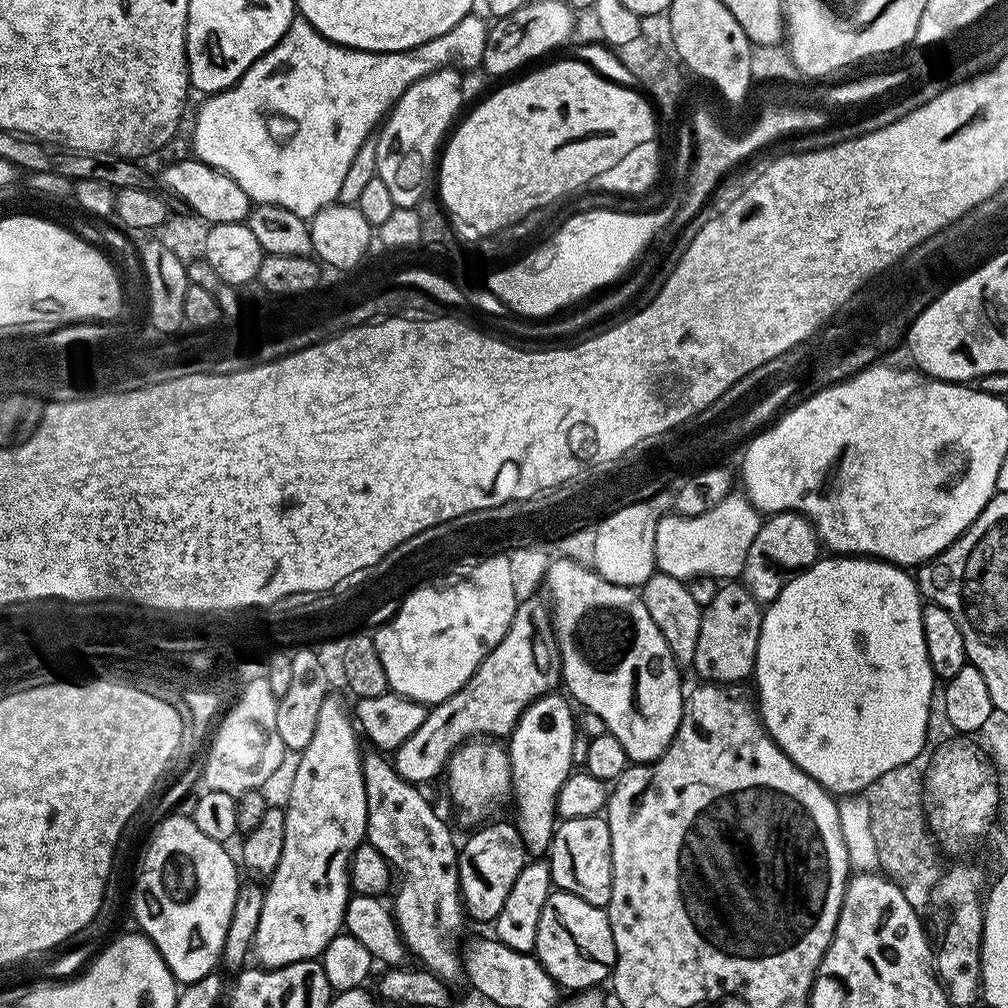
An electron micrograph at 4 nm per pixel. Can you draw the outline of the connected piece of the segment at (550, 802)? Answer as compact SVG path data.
M564 694L538 698L520 715L519 722L506 740L508 758L512 762L514 804L516 800L514 823L520 832L525 853L532 858L543 857L540 855L551 849L552 835L556 833L558 823L556 799L574 771L572 751L578 720L575 715L572 717L571 707L569 697Z

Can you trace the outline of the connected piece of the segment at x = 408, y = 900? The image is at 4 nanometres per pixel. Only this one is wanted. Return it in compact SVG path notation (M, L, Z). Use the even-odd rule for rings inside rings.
M376 750L365 751L362 778L368 811L366 840L387 858L398 877L394 888L394 915L405 949L411 955L413 952L427 971L445 982L452 982L462 972L462 952L458 944L456 948L456 939L466 921L464 898L460 895L457 841L452 841L451 830L420 793L423 791L409 780L403 780L387 755Z

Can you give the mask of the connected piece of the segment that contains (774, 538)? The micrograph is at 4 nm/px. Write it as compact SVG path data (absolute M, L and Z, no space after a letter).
M774 512L761 523L754 542L750 542L750 554L744 563L742 582L759 600L767 606L782 594L788 581L798 572L821 559L822 545L816 529L800 512Z

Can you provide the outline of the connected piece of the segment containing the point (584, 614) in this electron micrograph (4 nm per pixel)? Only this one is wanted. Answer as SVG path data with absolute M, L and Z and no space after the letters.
M556 558L551 561L546 577L546 588L552 591L552 596L556 599L556 605L554 603L551 605L550 615L552 630L556 634L556 644L560 648L560 675L563 687L565 689L568 687L566 689L567 695L577 705L580 703L581 709L594 713L598 718L602 718L602 722L606 722L607 731L614 738L618 738L618 742L622 742L622 750L626 750L632 764L651 764L666 751L670 746L670 742L676 736L680 719L684 713L686 692L685 689L680 689L681 669L672 655L670 646L666 646L666 638L662 638L662 630L658 630L658 626L654 626L654 618L650 618L650 610L646 610L643 595L635 587L627 588L626 586L615 585L614 582L608 582L592 566L576 564L572 559L565 558Z

